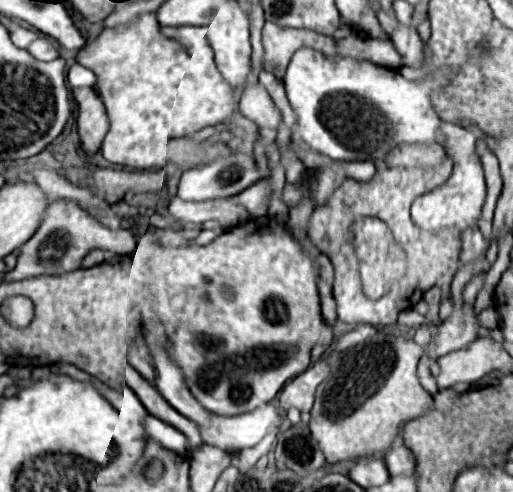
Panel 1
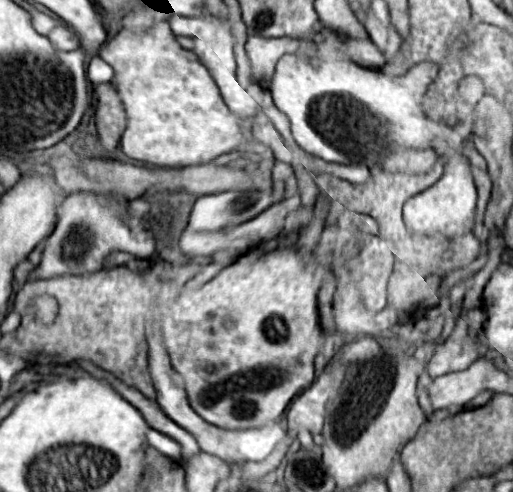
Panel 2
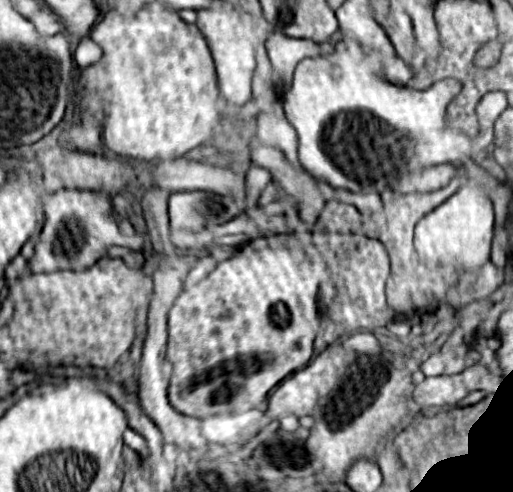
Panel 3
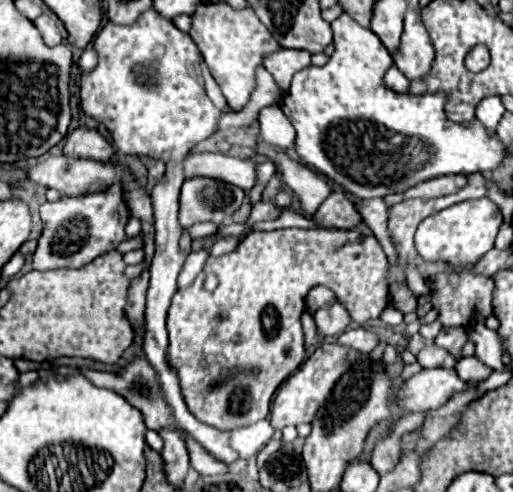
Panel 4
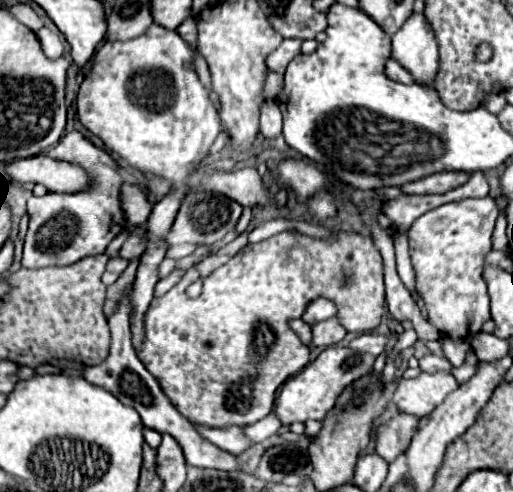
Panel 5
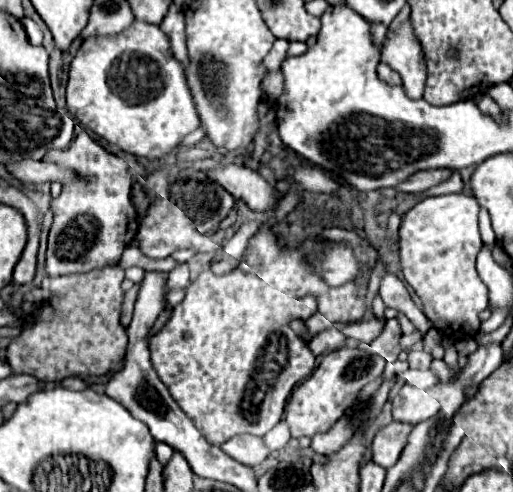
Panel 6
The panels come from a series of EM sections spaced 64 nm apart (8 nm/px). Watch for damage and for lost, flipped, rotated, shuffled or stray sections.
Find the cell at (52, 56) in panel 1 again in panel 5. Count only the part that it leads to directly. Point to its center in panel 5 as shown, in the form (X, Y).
(51, 43)

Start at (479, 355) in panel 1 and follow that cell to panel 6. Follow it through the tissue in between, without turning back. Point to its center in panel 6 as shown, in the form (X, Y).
(414, 404)

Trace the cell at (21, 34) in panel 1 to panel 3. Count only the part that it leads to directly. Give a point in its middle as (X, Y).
(25, 6)

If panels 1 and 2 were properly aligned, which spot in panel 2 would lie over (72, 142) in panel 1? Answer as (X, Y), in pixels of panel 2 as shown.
(90, 134)

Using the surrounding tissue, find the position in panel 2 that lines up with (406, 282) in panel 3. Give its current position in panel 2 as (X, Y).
(408, 278)

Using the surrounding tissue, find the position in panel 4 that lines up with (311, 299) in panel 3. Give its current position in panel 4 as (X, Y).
(301, 300)

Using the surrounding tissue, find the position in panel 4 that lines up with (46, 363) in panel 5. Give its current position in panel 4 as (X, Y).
(54, 367)

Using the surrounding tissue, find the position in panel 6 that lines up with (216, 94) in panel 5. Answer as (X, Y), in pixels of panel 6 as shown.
(201, 86)

